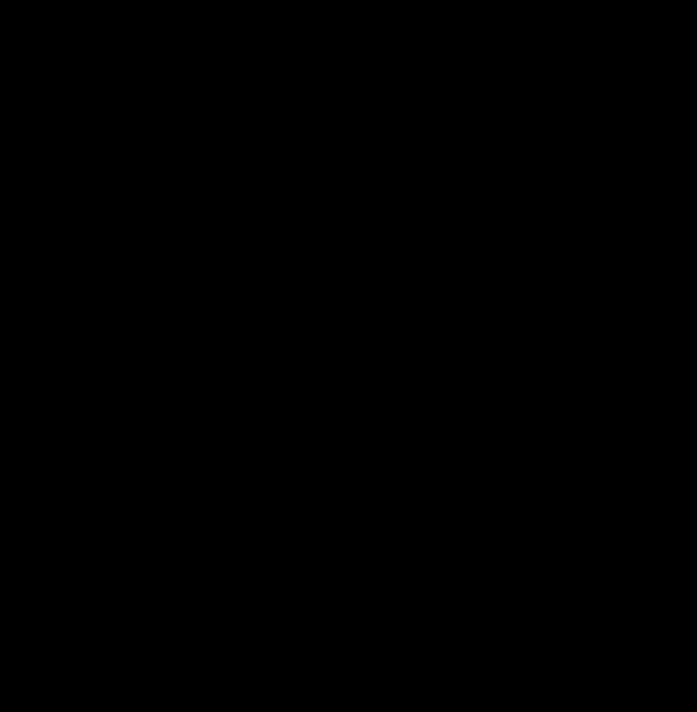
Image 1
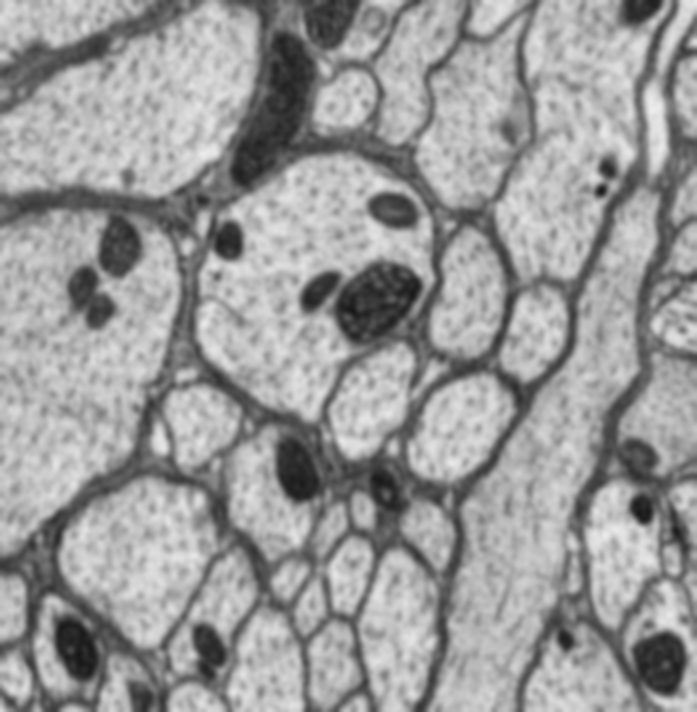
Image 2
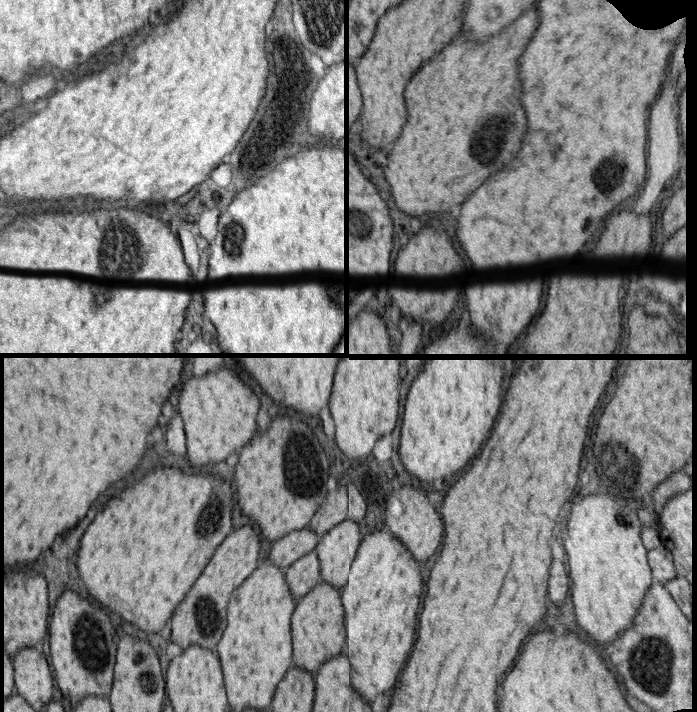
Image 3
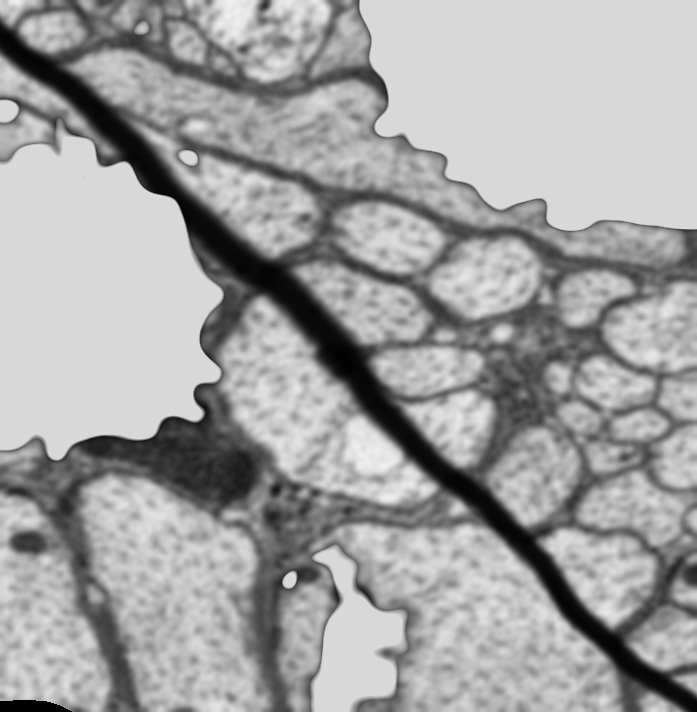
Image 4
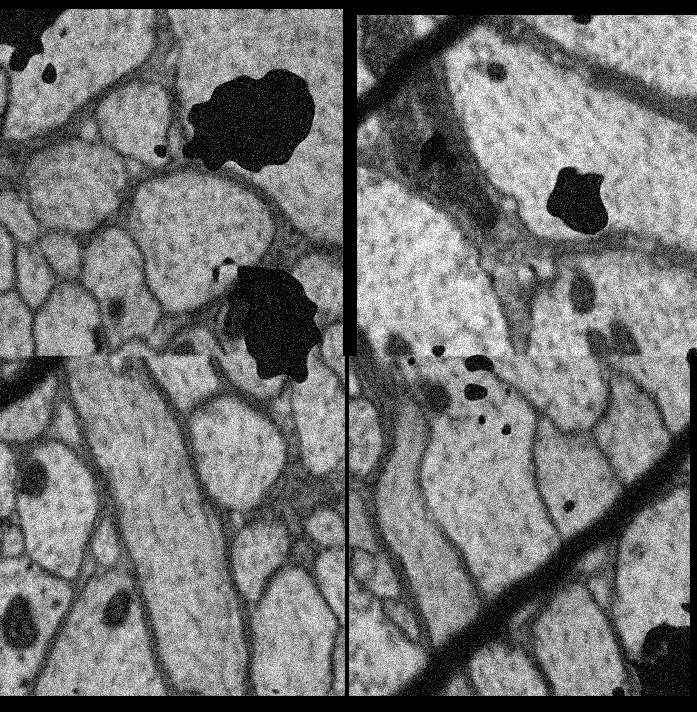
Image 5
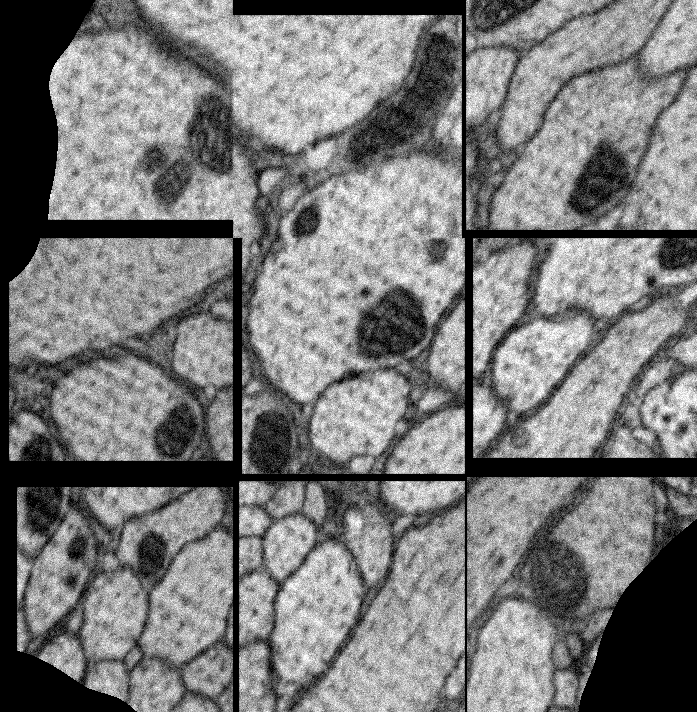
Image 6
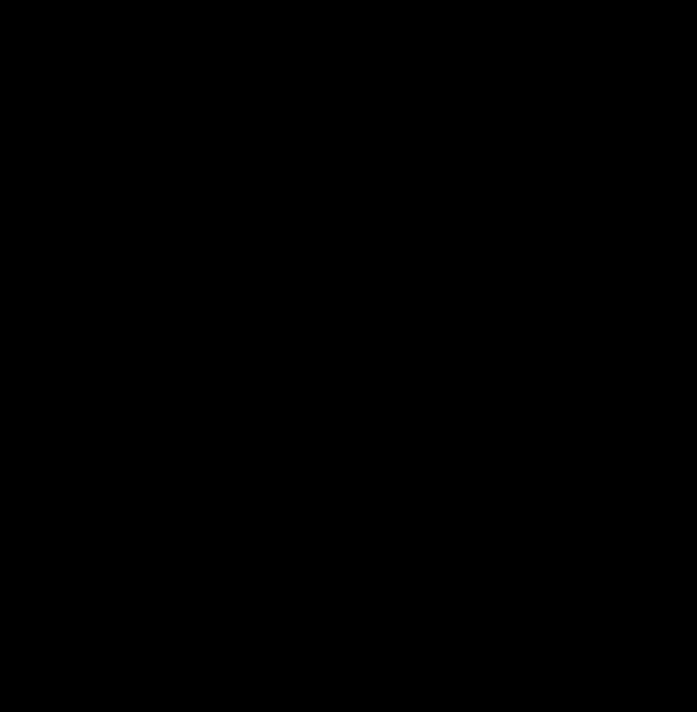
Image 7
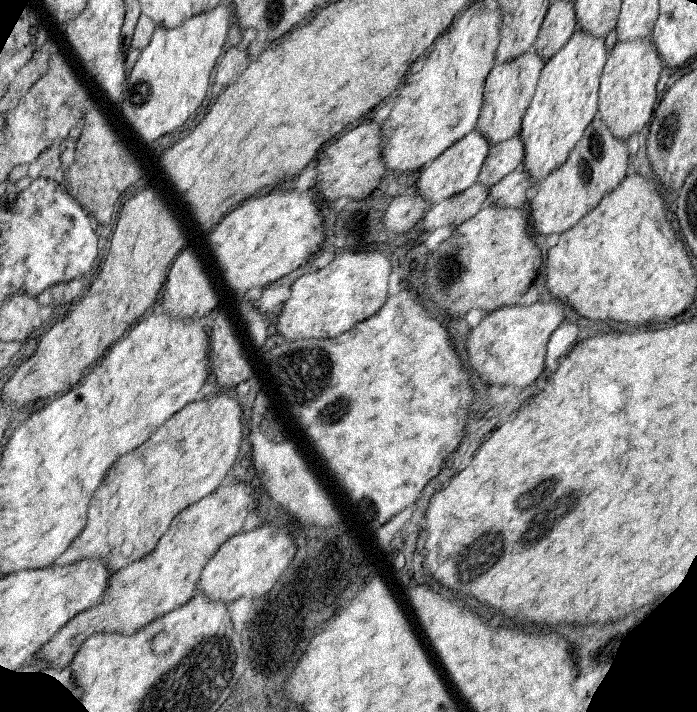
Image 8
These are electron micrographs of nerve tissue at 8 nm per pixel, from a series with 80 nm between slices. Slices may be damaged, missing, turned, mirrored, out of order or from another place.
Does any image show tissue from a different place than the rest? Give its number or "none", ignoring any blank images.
none

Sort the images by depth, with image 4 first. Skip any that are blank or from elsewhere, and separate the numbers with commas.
4, 5, 8, 2, 3, 6

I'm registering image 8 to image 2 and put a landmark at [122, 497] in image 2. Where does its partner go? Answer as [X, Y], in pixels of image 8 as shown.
[611, 320]

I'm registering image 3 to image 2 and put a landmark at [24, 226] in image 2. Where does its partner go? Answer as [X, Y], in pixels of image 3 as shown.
[22, 247]

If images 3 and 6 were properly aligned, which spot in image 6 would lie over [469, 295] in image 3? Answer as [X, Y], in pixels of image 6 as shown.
[489, 382]

